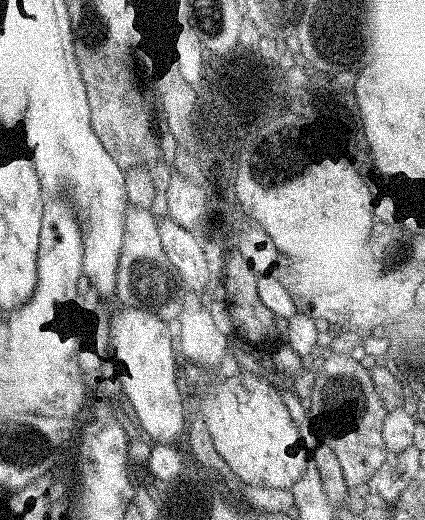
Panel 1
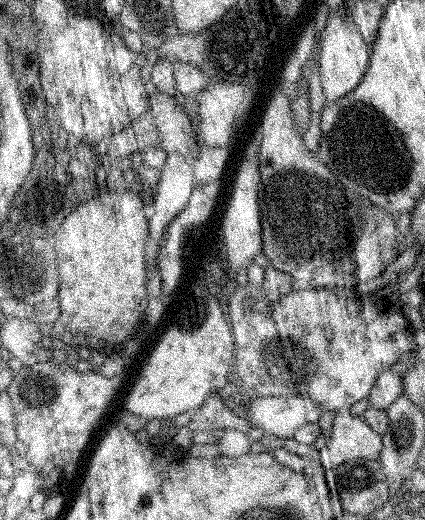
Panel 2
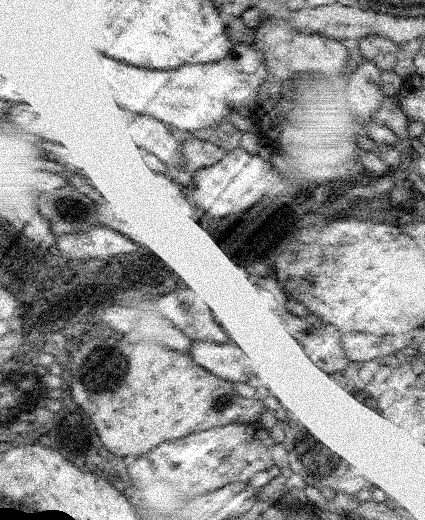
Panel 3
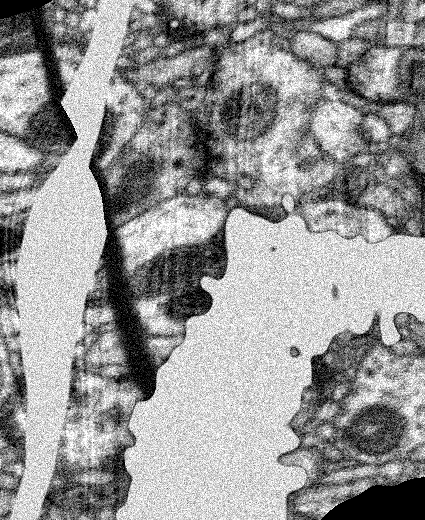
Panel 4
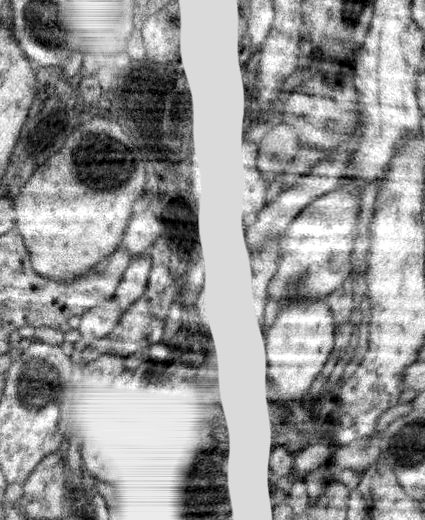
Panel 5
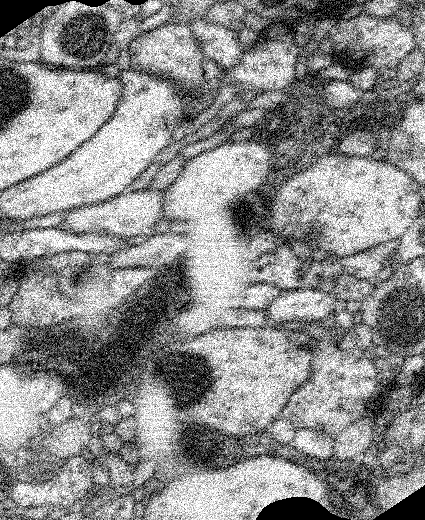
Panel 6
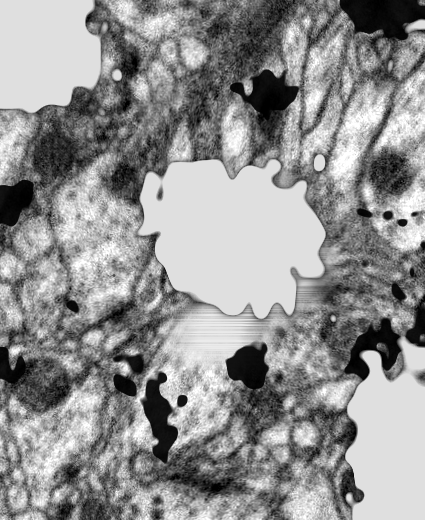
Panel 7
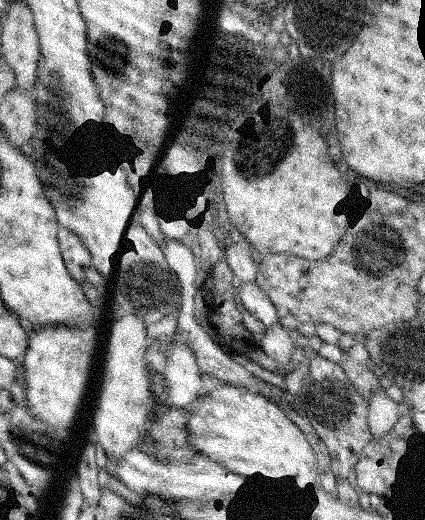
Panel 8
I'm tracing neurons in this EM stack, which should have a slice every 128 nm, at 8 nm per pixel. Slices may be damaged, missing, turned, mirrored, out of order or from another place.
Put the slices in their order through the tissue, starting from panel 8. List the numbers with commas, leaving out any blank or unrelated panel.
8, 1, 5, 6, 3, 7, 4, 2

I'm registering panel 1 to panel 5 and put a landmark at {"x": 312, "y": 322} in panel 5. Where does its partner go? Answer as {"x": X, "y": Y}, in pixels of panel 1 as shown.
{"x": 134, "y": 315}

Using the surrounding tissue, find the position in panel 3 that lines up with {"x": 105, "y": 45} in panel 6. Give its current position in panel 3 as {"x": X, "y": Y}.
{"x": 258, "y": 2}

